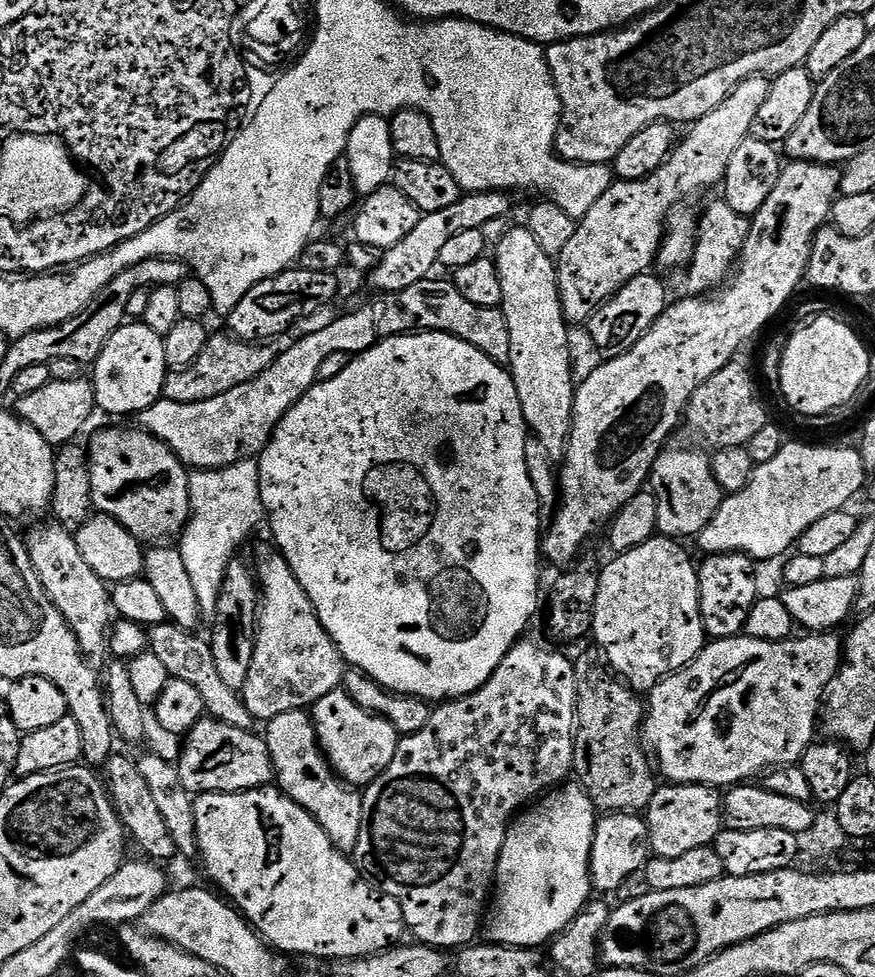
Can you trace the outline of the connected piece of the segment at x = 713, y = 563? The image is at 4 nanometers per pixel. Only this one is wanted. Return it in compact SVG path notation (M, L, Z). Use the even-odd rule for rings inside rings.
M717 552L703 557L698 564L698 590L704 631L712 640L725 640L743 633L746 618L757 602L756 568L752 557L742 552Z

